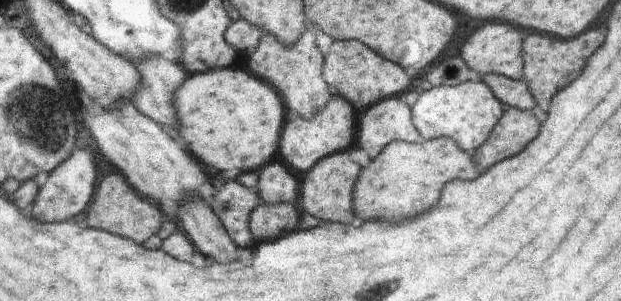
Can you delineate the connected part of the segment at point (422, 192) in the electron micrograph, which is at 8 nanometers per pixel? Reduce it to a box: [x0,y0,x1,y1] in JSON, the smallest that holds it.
[353,138,482,223]

